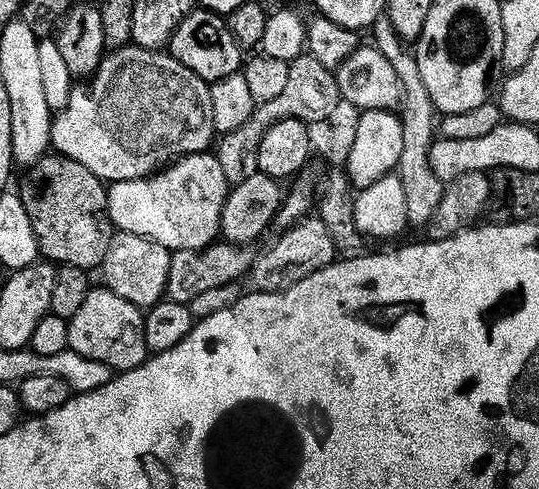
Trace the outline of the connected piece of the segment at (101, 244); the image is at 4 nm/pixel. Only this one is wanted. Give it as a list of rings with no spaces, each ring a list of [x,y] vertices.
[[[48,155],[40,159],[36,165],[26,170],[23,182],[17,187],[17,194],[23,201],[25,211],[32,220],[33,231],[39,240],[39,252],[48,262],[56,266],[72,265],[88,271],[98,270],[105,263],[105,255],[109,255],[109,243],[116,235],[116,228],[111,224],[111,212],[107,202],[108,186],[89,167],[81,167],[73,159],[62,155]]]

